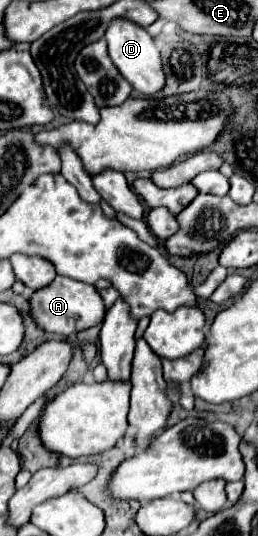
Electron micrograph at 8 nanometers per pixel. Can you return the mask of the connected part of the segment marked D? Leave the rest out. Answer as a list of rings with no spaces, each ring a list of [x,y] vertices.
[[[119,19],[119,21],[111,23],[111,27],[107,29],[105,41],[109,45],[109,57],[111,57],[113,65],[119,69],[119,73],[131,83],[131,87],[137,93],[141,93],[145,97],[153,97],[155,93],[159,93],[165,87],[165,73],[163,73],[159,51],[143,27],[131,23],[131,21]]]

